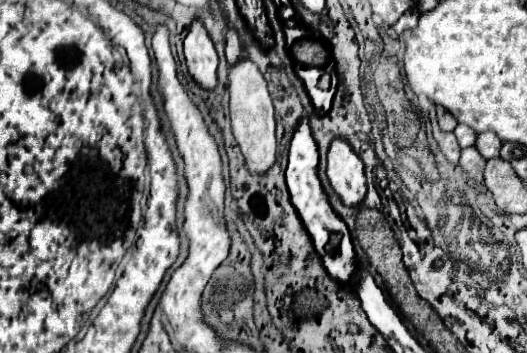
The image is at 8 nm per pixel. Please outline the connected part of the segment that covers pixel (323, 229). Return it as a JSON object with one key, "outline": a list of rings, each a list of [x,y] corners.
{"outline":[[[302,118],[298,122],[296,134],[290,144],[290,158],[288,158],[288,168],[286,168],[286,182],[290,188],[290,198],[292,198],[292,204],[298,212],[304,228],[308,230],[308,234],[312,238],[312,244],[314,244],[328,276],[334,278],[340,286],[352,288],[352,274],[356,274],[358,258],[356,258],[356,252],[354,252],[354,246],[350,240],[350,232],[348,232],[348,226],[340,220],[340,216],[328,204],[316,172],[318,172],[318,148],[310,134],[308,120]]]}

